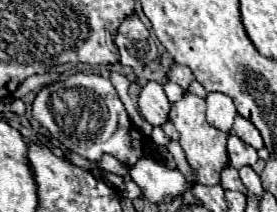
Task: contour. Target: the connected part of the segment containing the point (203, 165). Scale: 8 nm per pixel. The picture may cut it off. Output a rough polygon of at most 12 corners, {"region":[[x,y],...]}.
{"region":[[187,94],[169,118],[203,186],[229,166],[227,136],[205,120],[205,100]]}

